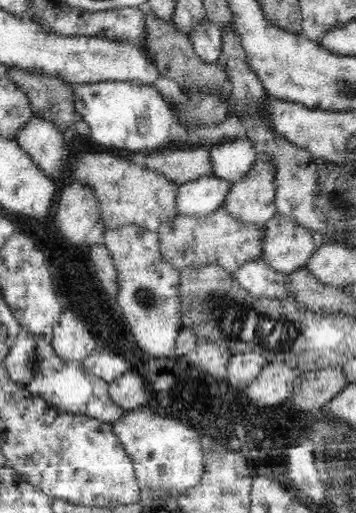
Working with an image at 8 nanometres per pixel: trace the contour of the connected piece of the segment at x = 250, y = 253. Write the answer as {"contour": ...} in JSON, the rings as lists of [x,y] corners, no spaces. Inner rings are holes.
{"contour":[[[222,208],[204,217],[182,214],[174,216],[160,224],[156,232],[159,237],[159,253],[176,269],[216,264],[233,274],[246,261],[261,257],[264,230],[264,225],[246,225]]]}

